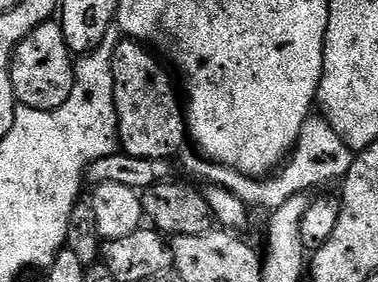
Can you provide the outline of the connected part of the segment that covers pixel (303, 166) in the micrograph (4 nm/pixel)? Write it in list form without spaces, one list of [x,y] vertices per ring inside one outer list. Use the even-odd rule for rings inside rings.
[[[311,116],[304,120],[304,128],[300,128],[300,136],[298,137],[298,145],[290,151],[285,163],[278,167],[277,170],[266,175],[265,178],[253,178],[244,172],[240,172],[231,166],[225,166],[219,162],[212,162],[209,158],[203,158],[197,153],[183,153],[181,155],[182,162],[186,165],[186,170],[190,174],[195,174],[198,178],[203,178],[203,183],[211,186],[223,186],[228,192],[243,201],[243,204],[249,208],[259,206],[265,212],[272,212],[276,208],[280,208],[280,204],[284,204],[287,200],[292,200],[292,196],[300,194],[307,195],[310,190],[316,190],[320,186],[326,186],[329,182],[334,184],[341,183],[346,177],[348,168],[352,168],[354,163],[355,151],[348,148],[348,144],[344,144],[344,140],[340,140],[340,136],[336,136],[336,128],[332,128],[332,124],[328,124],[328,120],[324,116]]]

